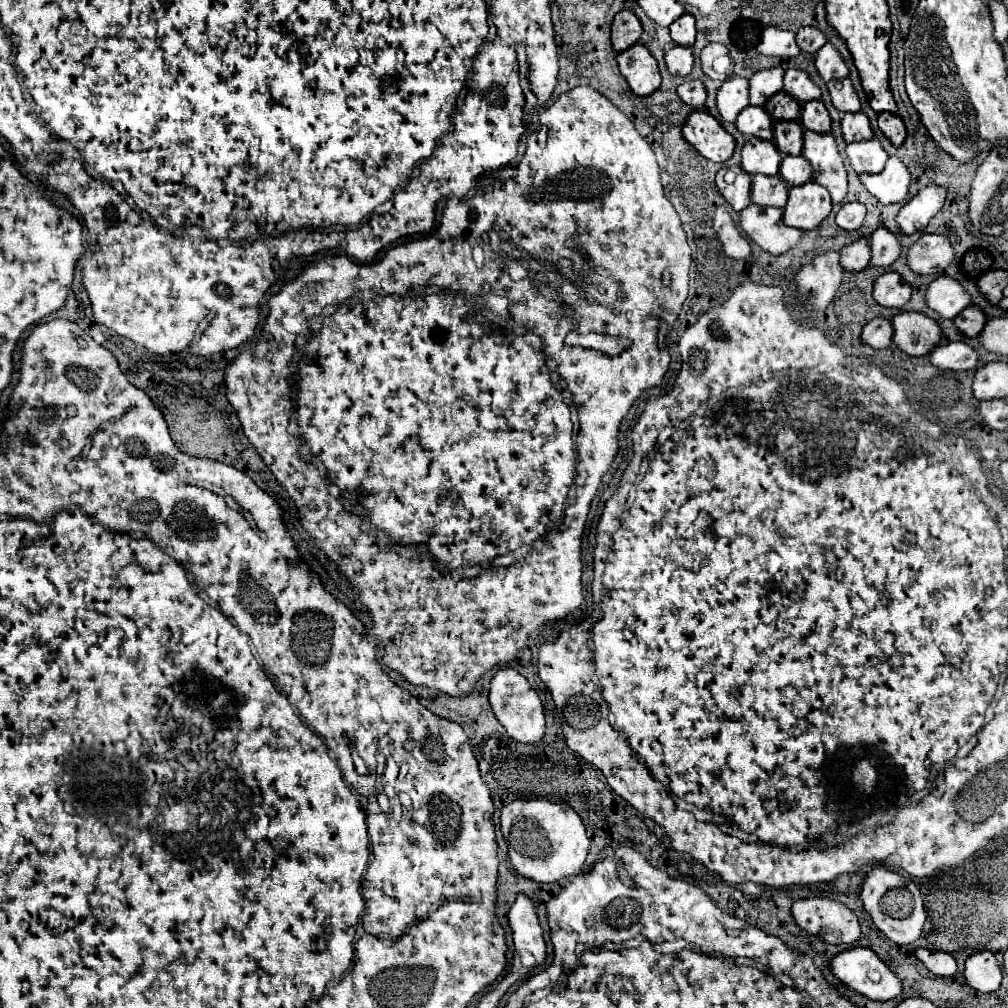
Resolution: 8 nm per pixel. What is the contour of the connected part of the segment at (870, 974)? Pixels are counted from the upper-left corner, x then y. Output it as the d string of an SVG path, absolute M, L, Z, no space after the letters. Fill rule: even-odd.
M850 948L832 960L834 976L870 1000L892 1000L902 994L902 980L870 948Z

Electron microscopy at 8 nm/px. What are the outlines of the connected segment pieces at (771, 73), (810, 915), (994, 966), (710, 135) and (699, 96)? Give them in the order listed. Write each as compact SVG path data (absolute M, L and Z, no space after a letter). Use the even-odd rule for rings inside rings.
M774 66L768 70L760 70L750 78L750 104L764 106L770 96L782 90L782 78L786 70L782 66Z
M804 898L792 906L798 926L828 944L852 944L860 938L856 914L832 898Z
M976 952L966 960L964 968L966 982L978 992L994 992L1002 982L1002 970L992 952Z
M696 110L688 116L682 134L704 158L712 162L726 162L736 148L734 136L704 110Z
M686 80L678 86L678 96L682 98L682 102L700 108L706 102L708 92L706 92L702 80Z

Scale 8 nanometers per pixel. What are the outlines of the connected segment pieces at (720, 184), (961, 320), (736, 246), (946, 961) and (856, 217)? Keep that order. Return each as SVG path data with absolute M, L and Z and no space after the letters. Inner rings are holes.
M730 166L730 170L736 174L736 180L732 184L726 184L724 182L724 172L726 170L728 168L718 170L718 174L716 174L716 188L730 202L730 206L736 212L740 212L746 206L750 206L750 180L752 180L752 176L746 174L740 166Z
M972 304L972 306L968 306L966 310L962 310L962 314L958 314L958 316L954 318L954 324L958 326L958 330L960 330L964 336L972 338L972 336L978 336L978 334L984 330L986 320L988 320L986 314L984 314L976 304Z
M720 206L716 210L716 214L714 214L714 230L718 232L718 238L720 238L722 246L724 246L726 256L730 256L734 260L742 260L742 258L750 256L748 240L742 238L740 230L732 222L730 212L724 206Z
M916 948L916 956L918 956L918 960L920 960L934 976L950 978L950 976L954 976L956 970L958 970L956 960L954 960L948 952L936 952L936 950L928 950L928 948Z
M848 202L842 204L840 212L836 214L836 224L846 232L852 232L862 226L864 218L866 218L866 206L862 202Z

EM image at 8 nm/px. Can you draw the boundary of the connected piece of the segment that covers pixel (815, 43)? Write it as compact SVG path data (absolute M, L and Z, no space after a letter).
M804 26L798 30L798 44L802 46L804 52L818 52L824 44L828 42L826 34L822 30L818 30L816 26Z

